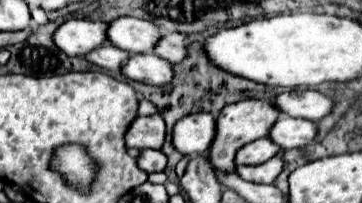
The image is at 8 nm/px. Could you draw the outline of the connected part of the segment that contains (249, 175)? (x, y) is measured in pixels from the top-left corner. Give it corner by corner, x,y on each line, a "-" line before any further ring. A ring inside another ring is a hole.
280,155
272,157
270,161
262,163
262,165
252,165
252,167
238,167
236,173
244,179
244,181
252,181
252,183
274,183
274,179
278,177
278,173
282,171
282,159

